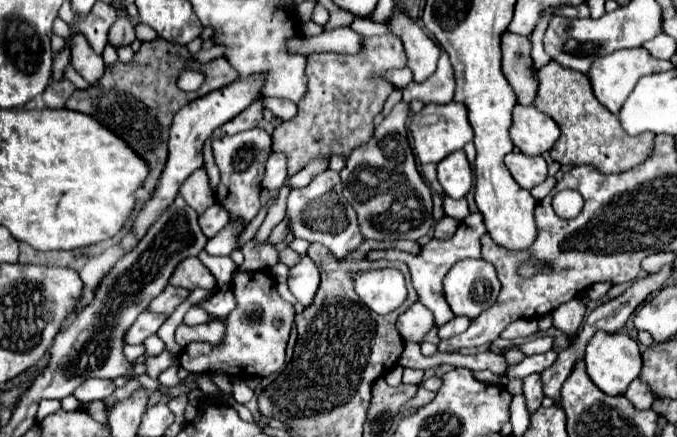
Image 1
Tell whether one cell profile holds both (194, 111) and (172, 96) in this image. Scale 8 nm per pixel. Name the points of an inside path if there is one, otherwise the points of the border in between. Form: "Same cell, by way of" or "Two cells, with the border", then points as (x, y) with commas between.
Two cells, with the border (167, 159), (170, 129), (175, 114), (183, 106), (189, 104), (189, 102), (217, 91), (219, 88), (229, 87), (229, 84), (236, 83), (238, 78)

